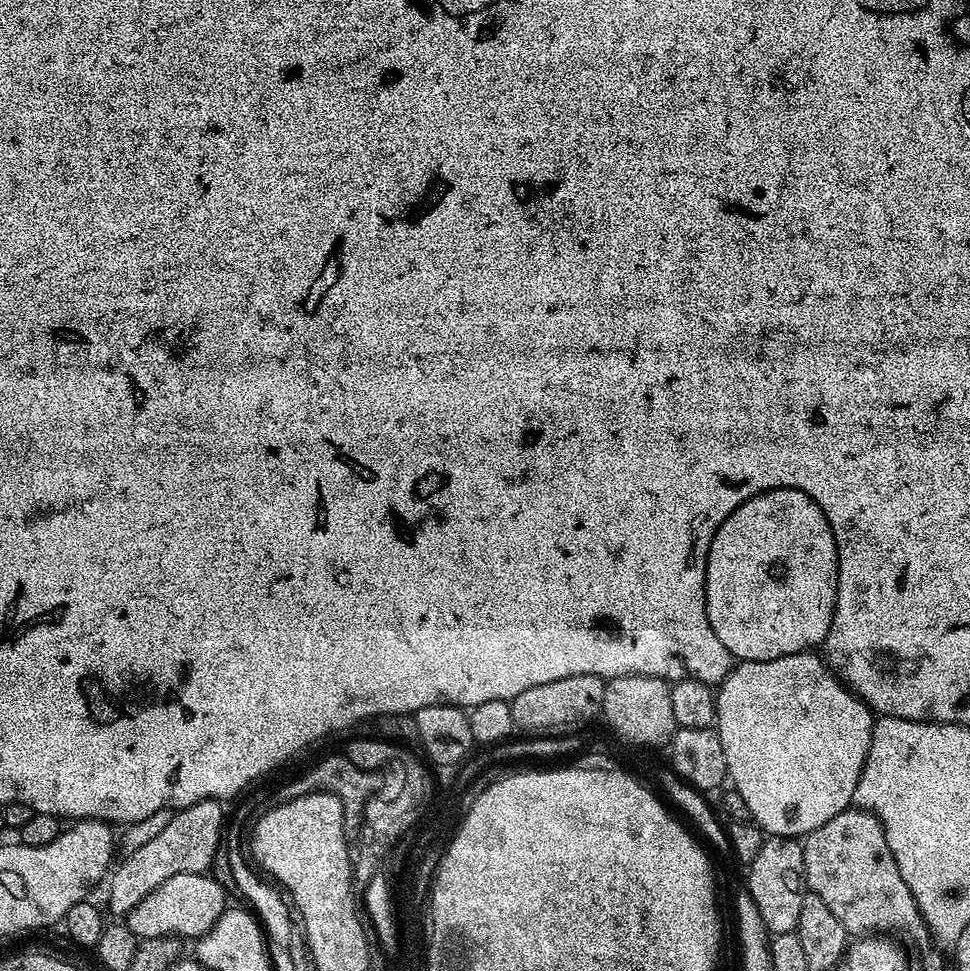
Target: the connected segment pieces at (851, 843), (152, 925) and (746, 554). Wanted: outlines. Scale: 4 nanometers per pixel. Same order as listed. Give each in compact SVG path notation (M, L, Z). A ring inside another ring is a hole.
M854 806L849 807L848 810L843 811L842 814L835 815L830 822L824 823L818 828L809 832L803 839L803 865L805 867L807 889L811 892L818 894L818 898L822 899L822 902L826 902L826 906L833 911L833 915L836 915L838 922L840 922L848 934L854 938L860 938L865 935L873 934L900 934L904 938L908 938L912 943L918 946L924 946L930 942L930 933L925 925L925 920L921 916L921 912L917 909L917 903L914 902L914 896L909 890L909 886L902 880L902 874L898 871L898 864L894 861L894 856L890 852L890 846L886 843L886 836L884 828L881 822L875 815L864 809L858 809Z
M174 874L174 878L166 878L158 890L146 894L146 898L142 898L142 902L128 912L126 923L137 941L163 936L199 938L208 933L210 926L214 926L214 922L218 922L224 913L224 896L225 888L211 874Z
M775 488L762 492L752 499L736 507L718 526L714 538L710 542L710 550L706 558L706 614L710 618L710 626L714 634L718 634L718 642L726 646L726 650L737 661L770 662L774 658L786 658L786 654L811 652L819 649L828 636L828 631L836 609L838 594L838 550L834 542L834 534L830 530L830 522L822 512L821 507L809 495L803 494L797 488ZM776 567L780 567L781 576L776 576Z

